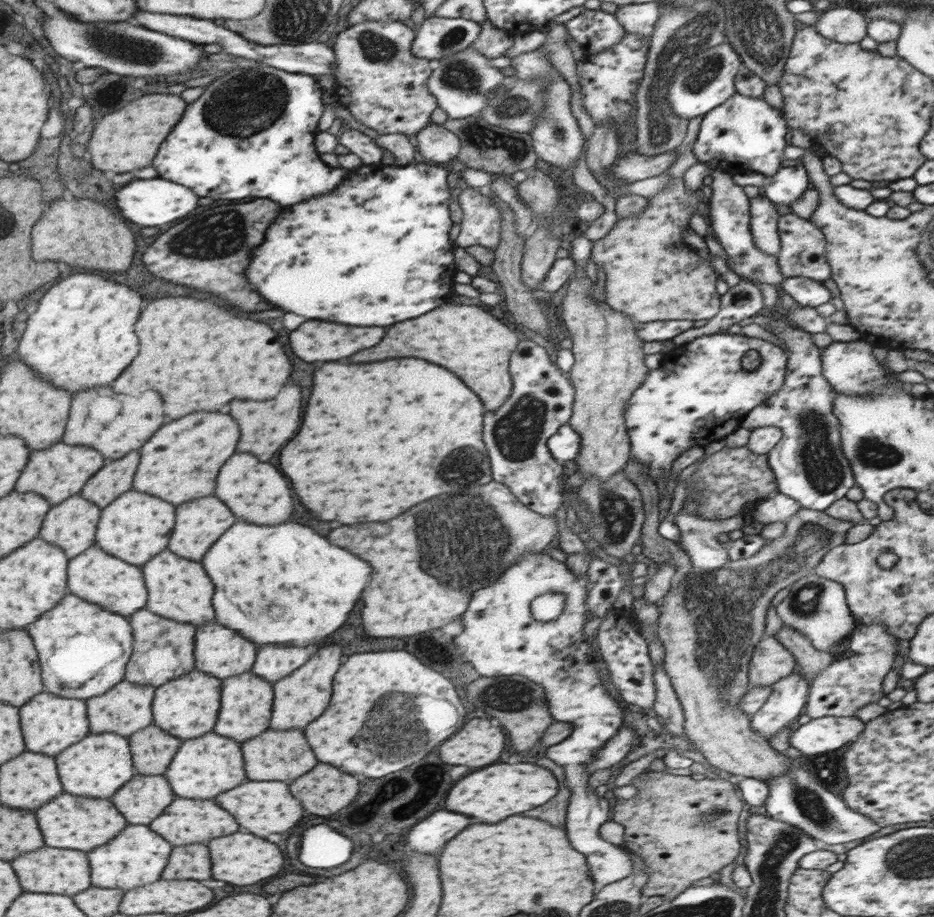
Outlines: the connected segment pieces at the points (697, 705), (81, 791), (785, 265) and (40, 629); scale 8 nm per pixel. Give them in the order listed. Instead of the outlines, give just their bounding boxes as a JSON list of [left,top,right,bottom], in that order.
[[657,507,855,781],[56,732,134,798],[776,212,831,283],[26,592,134,698]]

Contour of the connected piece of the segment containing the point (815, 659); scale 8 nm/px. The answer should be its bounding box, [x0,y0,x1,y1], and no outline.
[774,624,834,679]

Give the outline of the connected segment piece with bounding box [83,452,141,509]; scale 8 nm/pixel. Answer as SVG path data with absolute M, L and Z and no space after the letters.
M128 454L128 458L107 460L104 470L92 478L88 483L88 490L84 490L84 498L95 502L101 509L107 508L117 498L123 496L132 488L132 478L138 472L140 454Z

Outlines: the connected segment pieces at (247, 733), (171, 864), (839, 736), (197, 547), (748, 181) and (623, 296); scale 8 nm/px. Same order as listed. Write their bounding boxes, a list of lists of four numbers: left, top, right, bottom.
[[213,671,273,744],[162,844,210,880],[790,716,865,756],[172,498,236,562],[732,164,812,207],[591,116,721,324]]

